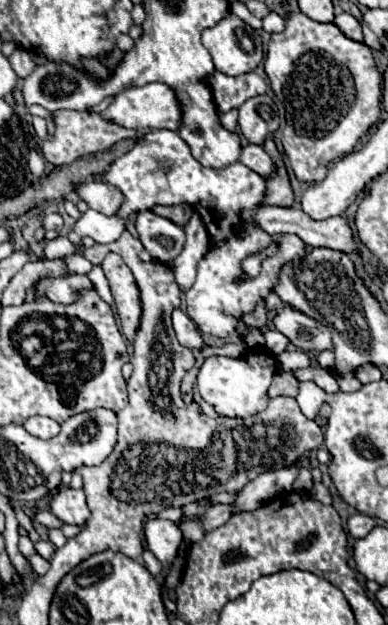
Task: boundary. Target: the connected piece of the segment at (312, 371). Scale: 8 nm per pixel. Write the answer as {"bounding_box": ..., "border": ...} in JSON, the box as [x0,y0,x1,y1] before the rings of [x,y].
{"bounding_box":[295,366,339,394],"border":[[[309,366],[309,368],[305,368],[305,370],[295,372],[295,376],[297,376],[299,380],[313,380],[313,382],[315,382],[319,388],[323,388],[327,394],[339,392],[339,384],[337,384],[337,380],[333,378],[333,374],[327,372],[327,370],[323,370],[323,368]]]}

